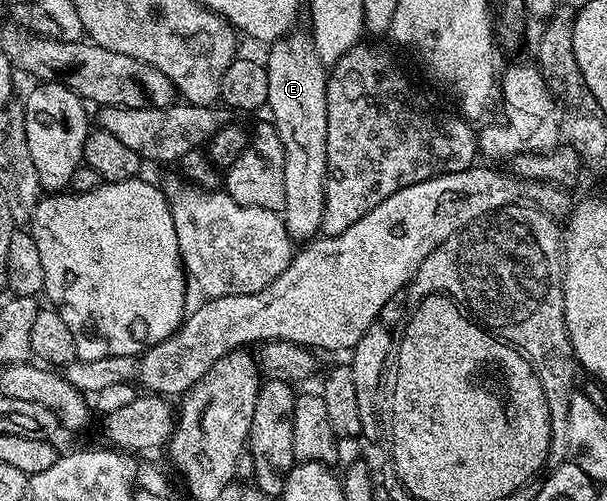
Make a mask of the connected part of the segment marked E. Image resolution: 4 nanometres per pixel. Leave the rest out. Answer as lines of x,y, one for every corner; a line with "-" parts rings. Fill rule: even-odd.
290,31
269,46
270,54
264,57
264,64
268,71
268,99
265,108
270,109
269,120
274,126
274,130
280,135
280,143
284,147
284,207
281,215
282,221
286,225
286,230
290,233
291,238
306,237
310,239
315,236
323,228
326,220
326,168
328,167
328,107
326,106
326,78
328,76
328,65
322,61
320,55
317,54
313,39
309,32
296,33

